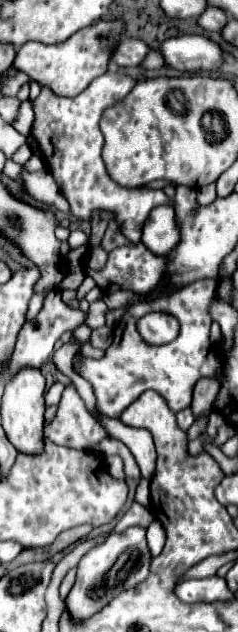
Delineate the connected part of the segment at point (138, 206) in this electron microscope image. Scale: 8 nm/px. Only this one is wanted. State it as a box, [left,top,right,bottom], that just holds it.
[32,71,168,243]

